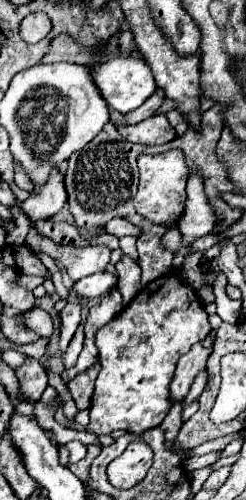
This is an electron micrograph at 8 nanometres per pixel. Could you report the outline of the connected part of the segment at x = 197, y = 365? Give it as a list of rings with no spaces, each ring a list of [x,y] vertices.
[[[212,330],[204,340],[196,342],[190,352],[186,352],[180,360],[178,360],[178,368],[176,368],[176,376],[172,380],[172,386],[170,386],[170,394],[172,394],[172,400],[178,402],[182,400],[188,390],[190,390],[190,384],[194,380],[194,376],[206,366],[206,360],[212,352],[212,344],[216,340],[216,330]]]

